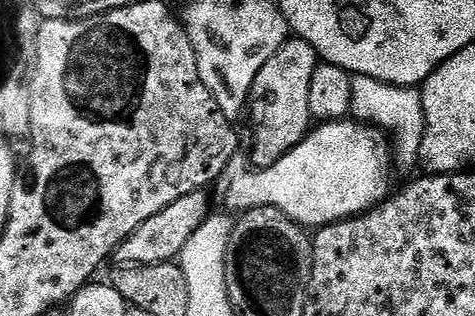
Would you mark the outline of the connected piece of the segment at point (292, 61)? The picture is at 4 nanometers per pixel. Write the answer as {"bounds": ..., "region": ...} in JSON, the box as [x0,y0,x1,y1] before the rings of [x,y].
{"bounds":[247,37,319,169],"region":[[[296,37],[285,40],[285,44],[259,69],[259,77],[249,90],[247,119],[253,122],[253,163],[257,169],[275,165],[279,157],[283,157],[295,145],[305,140],[314,122],[311,113],[311,73],[315,73],[319,62],[317,50],[307,41]]]}

